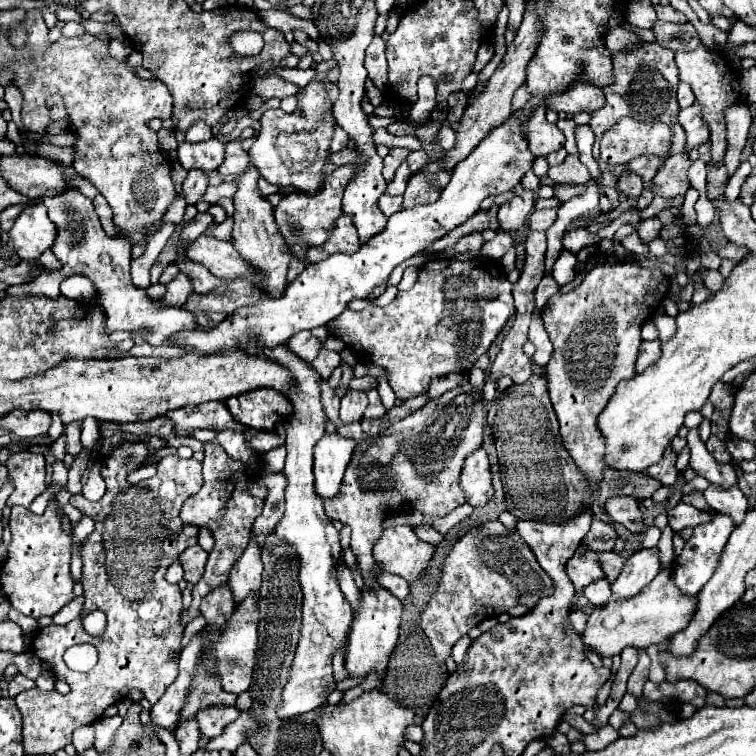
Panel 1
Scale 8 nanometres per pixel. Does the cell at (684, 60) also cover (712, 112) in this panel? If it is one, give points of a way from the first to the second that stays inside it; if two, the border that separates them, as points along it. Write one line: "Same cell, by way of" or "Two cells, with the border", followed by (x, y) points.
Same cell, by way of (696, 86)

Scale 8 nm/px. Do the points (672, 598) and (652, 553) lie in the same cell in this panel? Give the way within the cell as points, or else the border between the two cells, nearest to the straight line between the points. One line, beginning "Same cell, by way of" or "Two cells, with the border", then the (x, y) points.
Two cells, with the border (613, 598), (624, 601), (637, 597), (637, 594), (640, 594), (641, 590), (644, 590), (655, 579), (655, 576), (662, 568)

